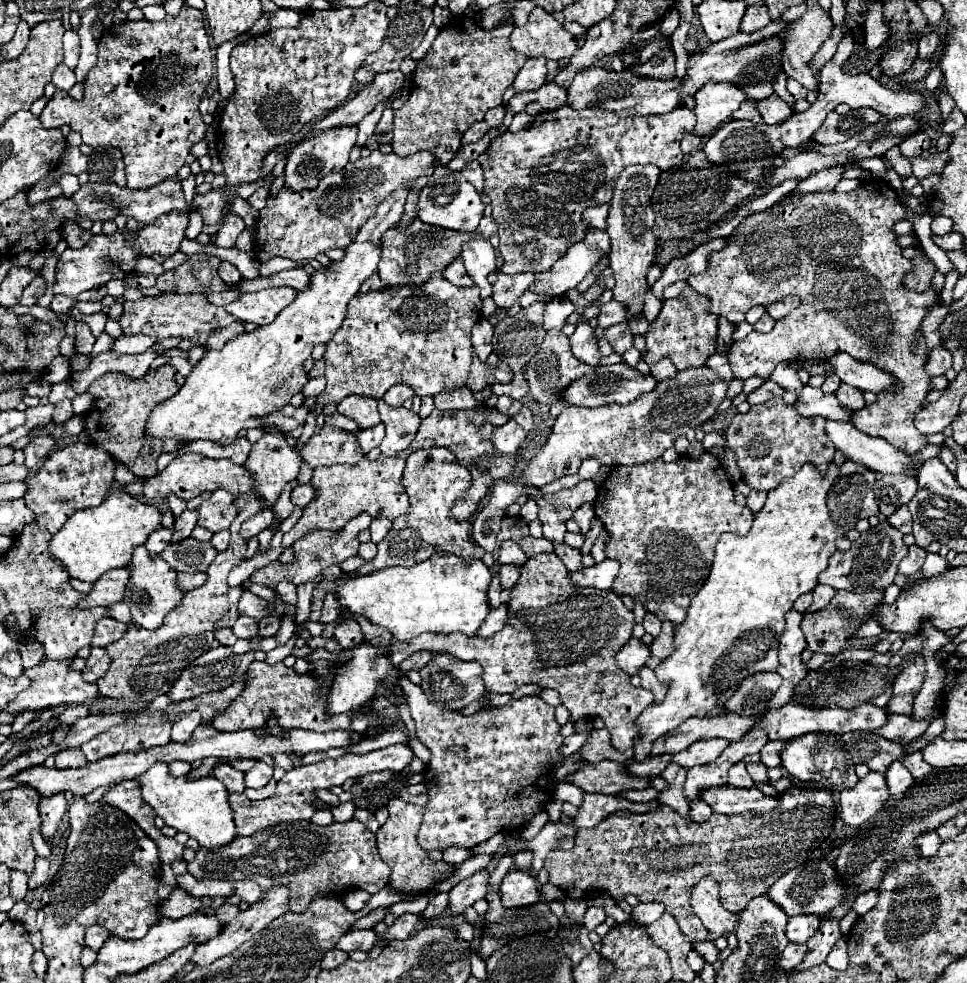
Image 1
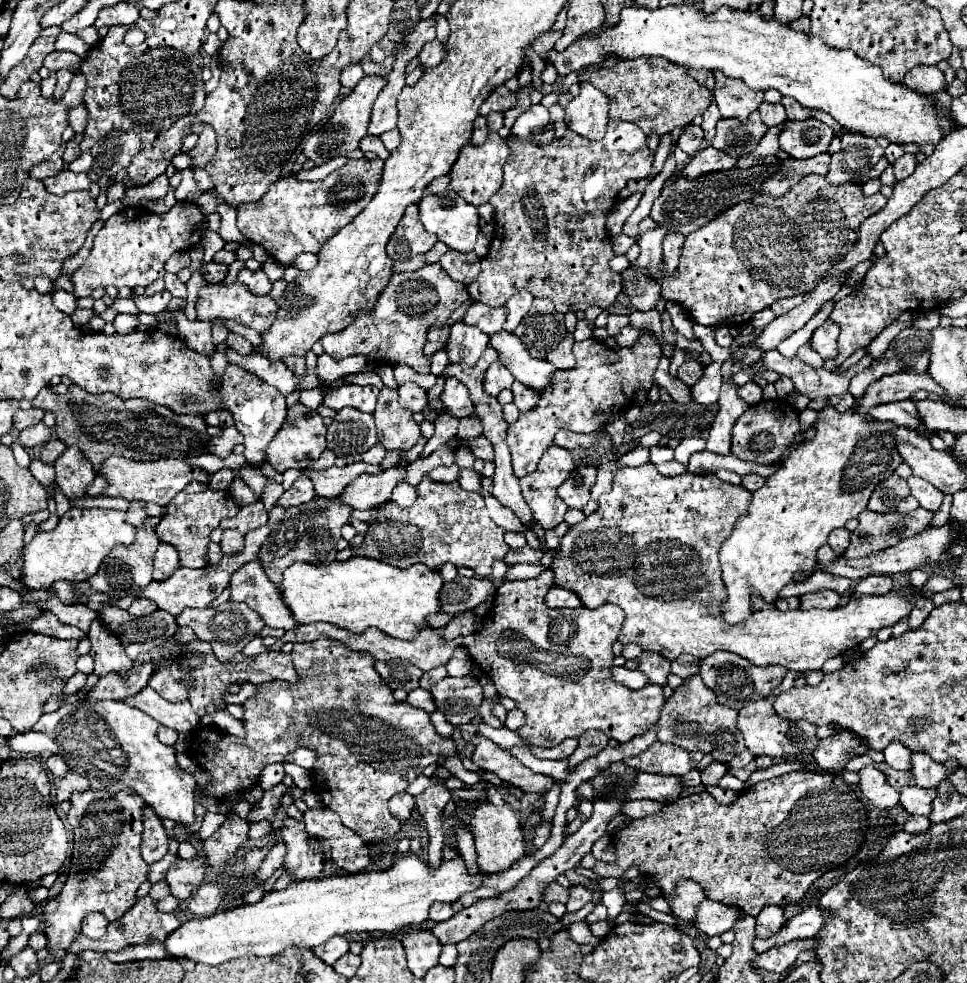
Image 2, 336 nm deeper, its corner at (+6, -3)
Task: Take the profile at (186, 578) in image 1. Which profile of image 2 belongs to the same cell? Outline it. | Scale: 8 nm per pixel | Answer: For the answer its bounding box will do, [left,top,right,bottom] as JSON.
[127,600,155,616]

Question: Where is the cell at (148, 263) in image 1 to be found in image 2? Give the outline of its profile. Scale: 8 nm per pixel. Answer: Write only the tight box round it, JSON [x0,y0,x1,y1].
[165,274,187,298]

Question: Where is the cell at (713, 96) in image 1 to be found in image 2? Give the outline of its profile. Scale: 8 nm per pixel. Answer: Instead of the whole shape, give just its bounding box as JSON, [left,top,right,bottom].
[713,72,763,120]

